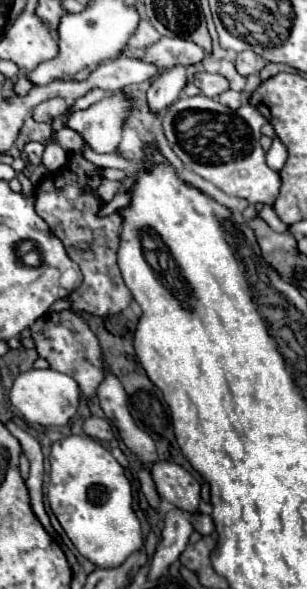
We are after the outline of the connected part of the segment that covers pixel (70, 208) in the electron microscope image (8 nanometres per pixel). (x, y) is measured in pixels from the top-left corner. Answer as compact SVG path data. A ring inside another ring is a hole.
M72 151L68 155L68 163L62 171L52 173L46 181L40 181L36 187L36 213L46 221L50 231L62 241L68 257L78 263L84 281L82 285L68 295L70 311L74 313L90 313L96 317L118 315L130 305L130 289L124 285L120 269L116 265L116 251L120 243L122 215L114 211L106 217L100 217L102 199L94 193L94 189L102 183L100 169L92 165L82 151Z

